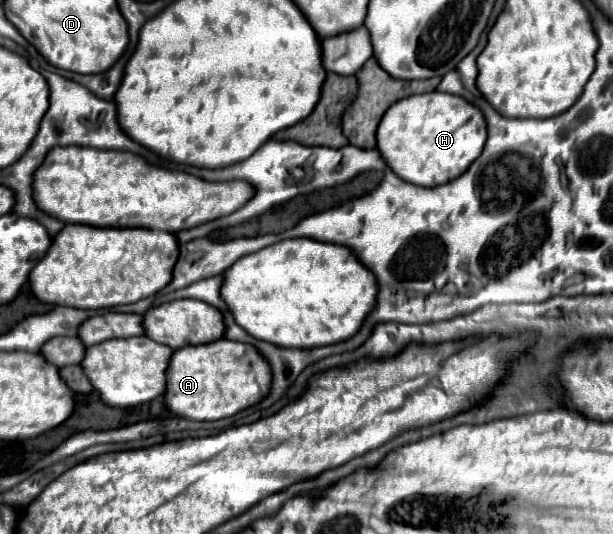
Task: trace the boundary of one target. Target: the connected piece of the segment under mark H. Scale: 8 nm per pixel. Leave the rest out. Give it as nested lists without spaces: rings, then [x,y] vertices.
[[[429,92],[395,102],[377,128],[377,150],[387,166],[405,182],[435,188],[461,176],[481,154],[487,140],[485,118],[461,96]]]

